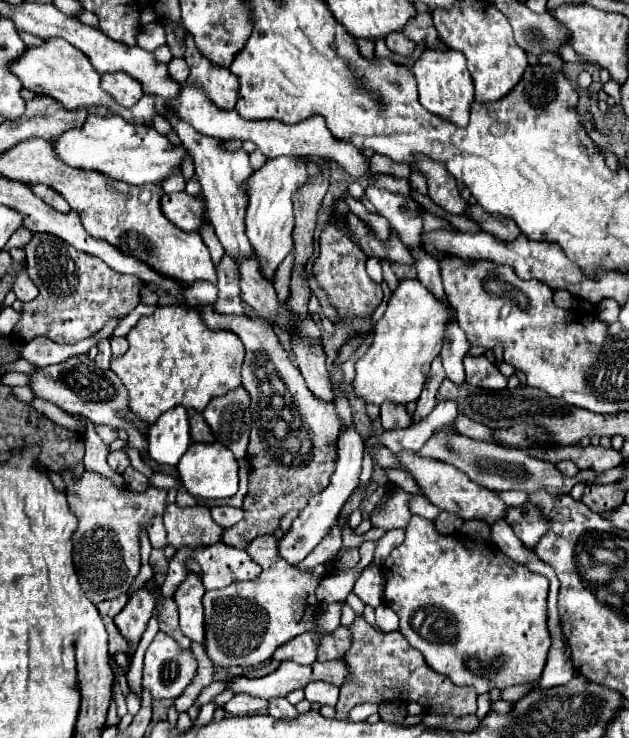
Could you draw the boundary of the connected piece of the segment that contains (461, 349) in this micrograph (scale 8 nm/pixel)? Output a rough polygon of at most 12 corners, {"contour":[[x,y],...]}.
{"contour":[[450,320],[440,358],[454,384],[466,380],[462,358],[468,338]]}

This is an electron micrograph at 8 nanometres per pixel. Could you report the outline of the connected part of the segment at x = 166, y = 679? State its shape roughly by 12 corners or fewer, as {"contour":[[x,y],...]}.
{"contour":[[158,632],[144,656],[154,700],[178,698],[198,672],[192,650]]}

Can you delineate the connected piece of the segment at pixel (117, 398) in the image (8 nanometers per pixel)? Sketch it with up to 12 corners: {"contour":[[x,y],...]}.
{"contour":[[86,354],[28,374],[34,396],[94,424],[144,436],[122,418],[128,392]]}

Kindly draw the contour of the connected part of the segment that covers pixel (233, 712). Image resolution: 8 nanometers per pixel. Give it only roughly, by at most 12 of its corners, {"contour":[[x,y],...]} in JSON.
{"contour":[[236,694],[224,710],[230,716],[266,711],[268,700]]}

